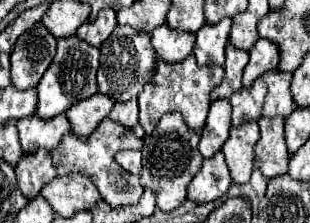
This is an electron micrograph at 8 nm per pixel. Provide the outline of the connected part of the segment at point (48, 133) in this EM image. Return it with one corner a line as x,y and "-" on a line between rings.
65,114
51,118
49,122
41,122
41,118
37,116
21,118
17,122
17,130
19,130
19,142
25,154
33,154
39,148
53,152
59,146
61,138
71,132

